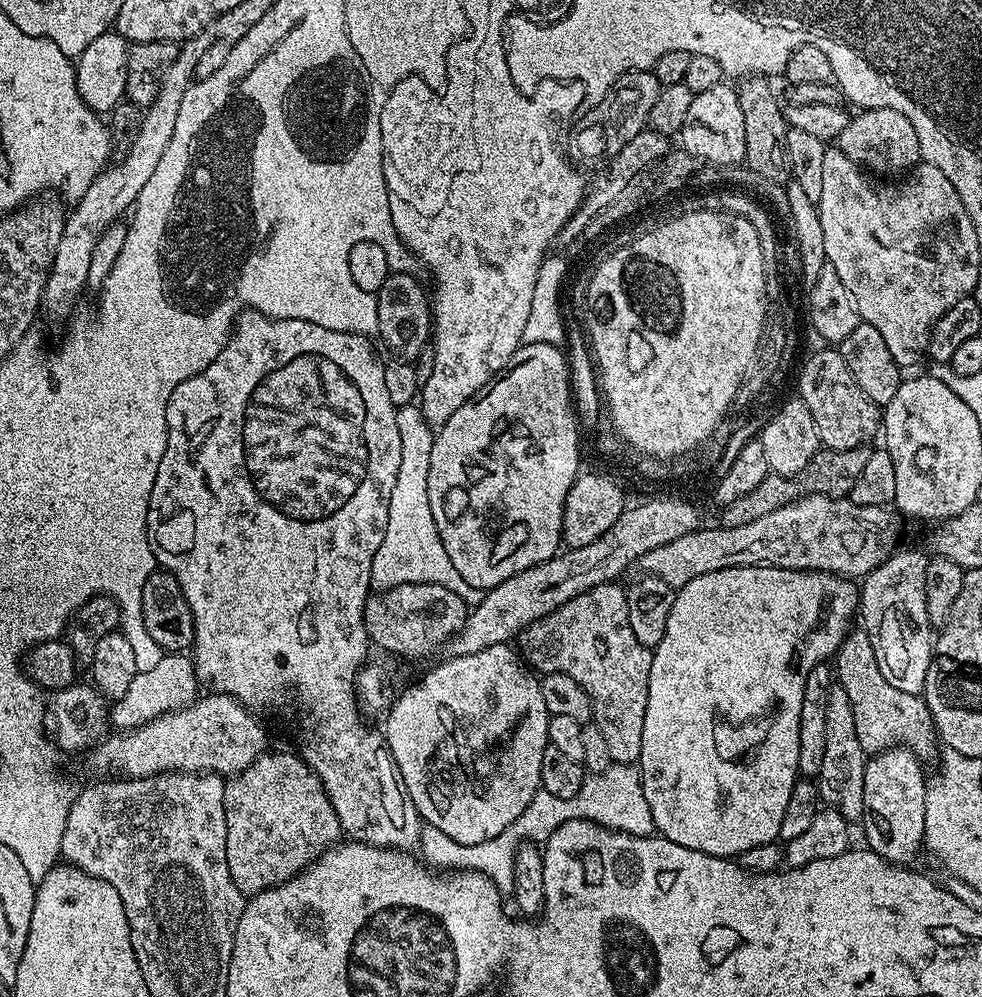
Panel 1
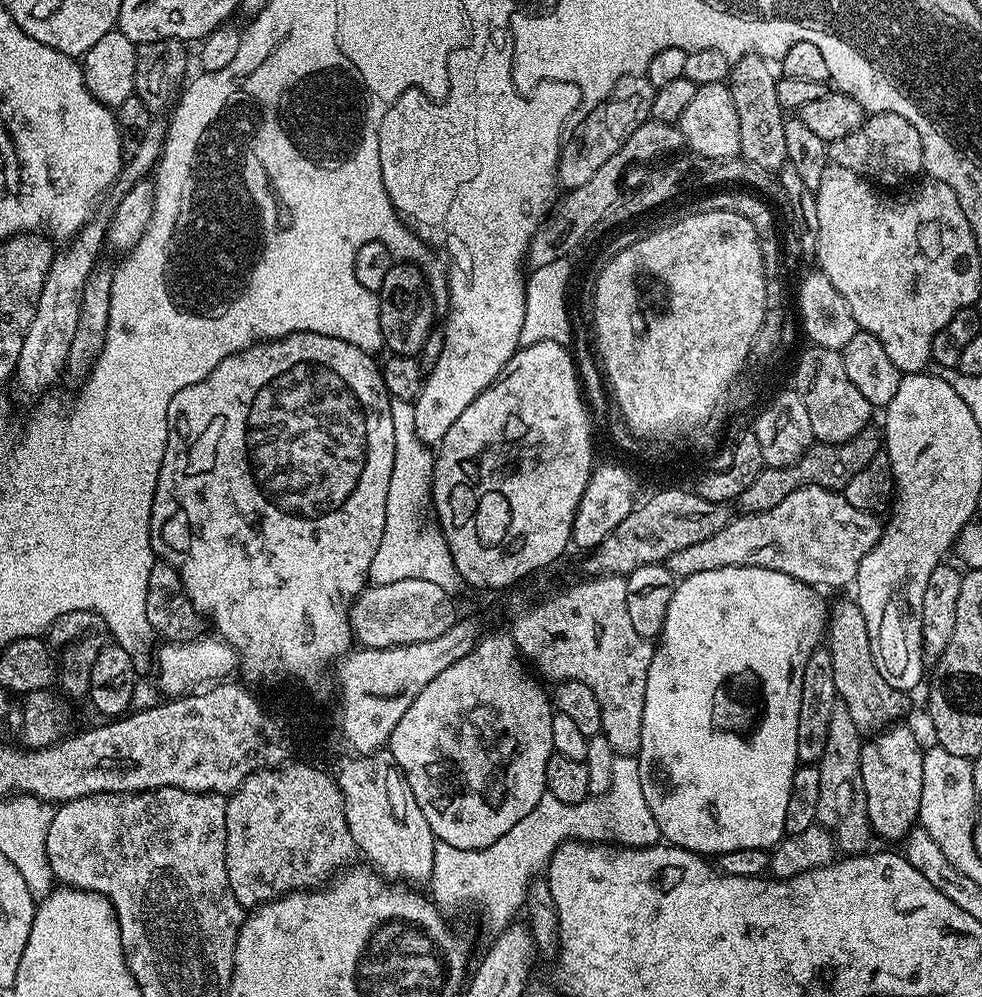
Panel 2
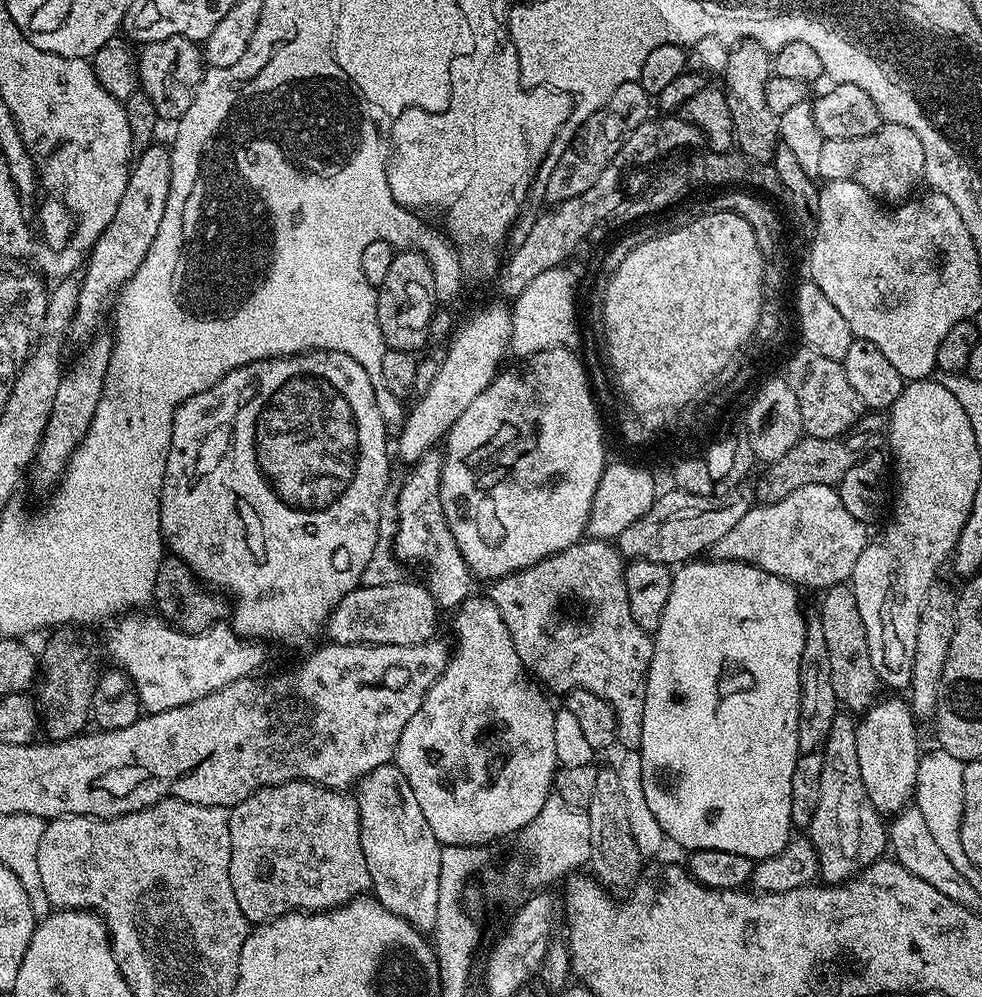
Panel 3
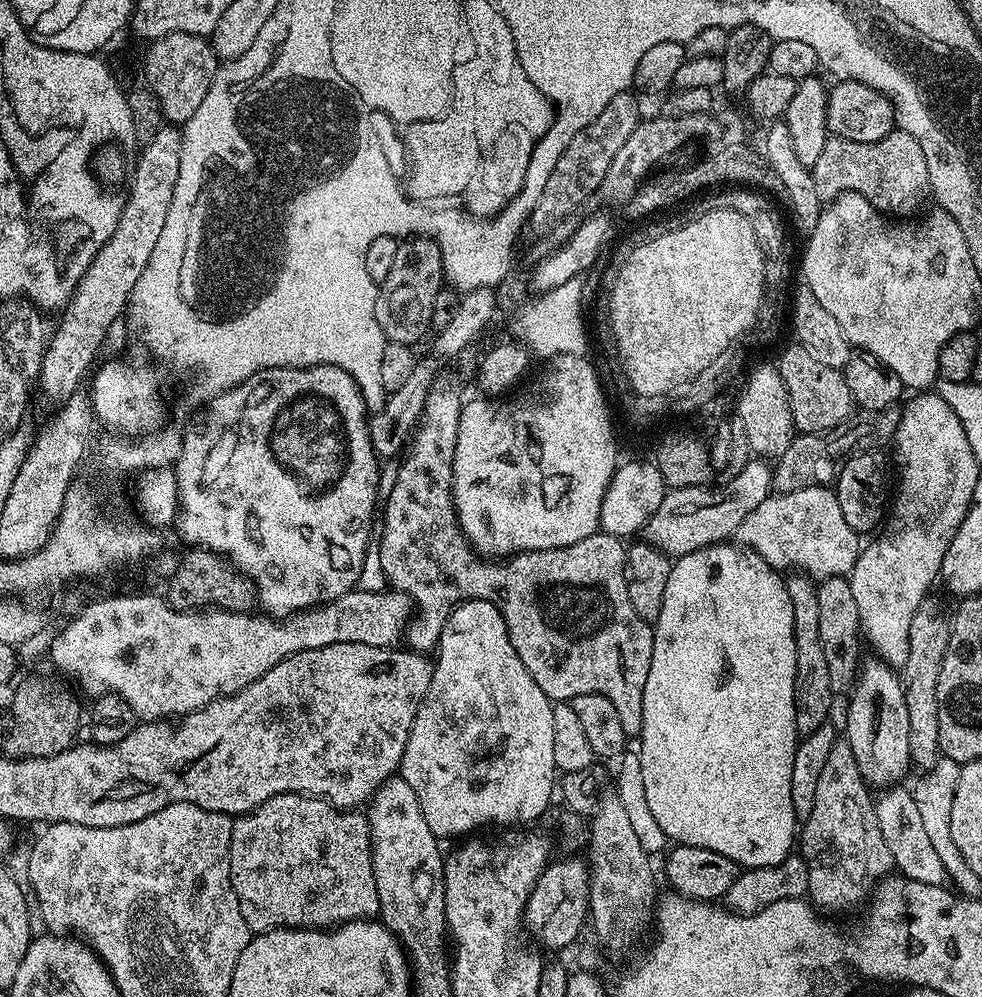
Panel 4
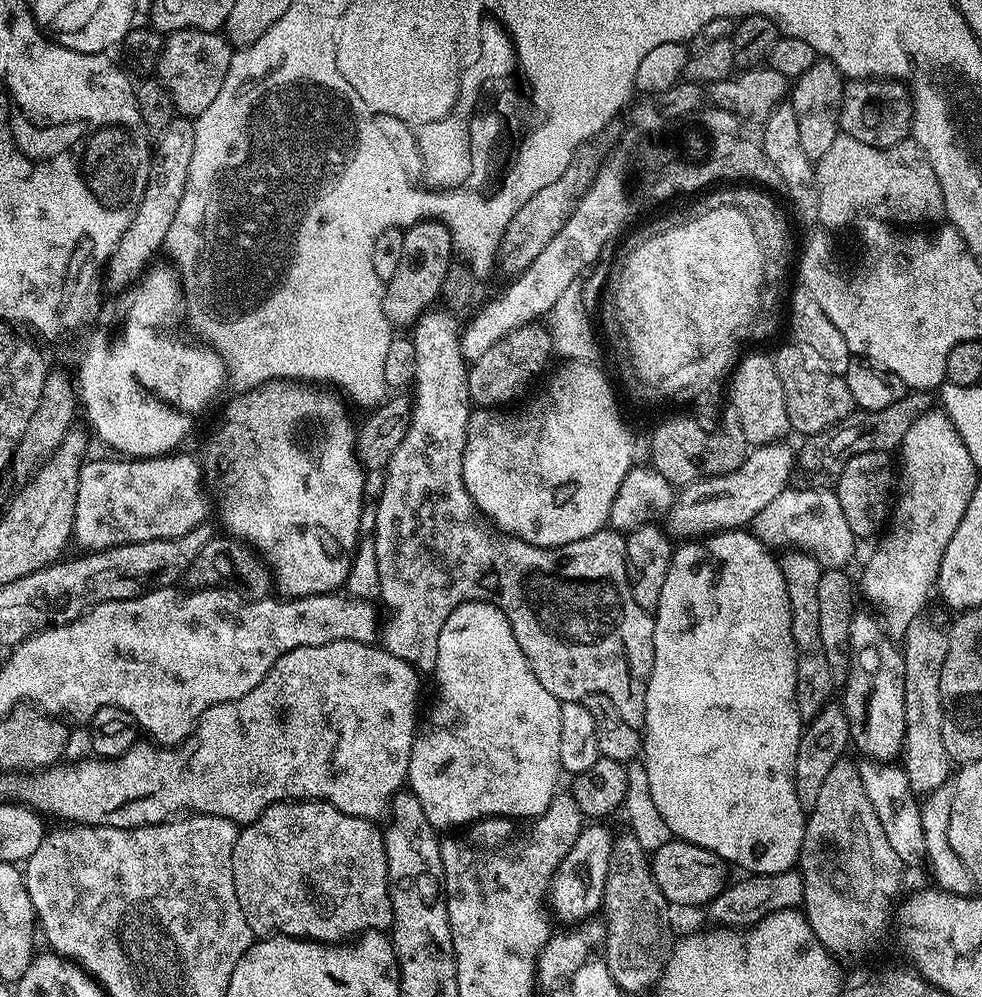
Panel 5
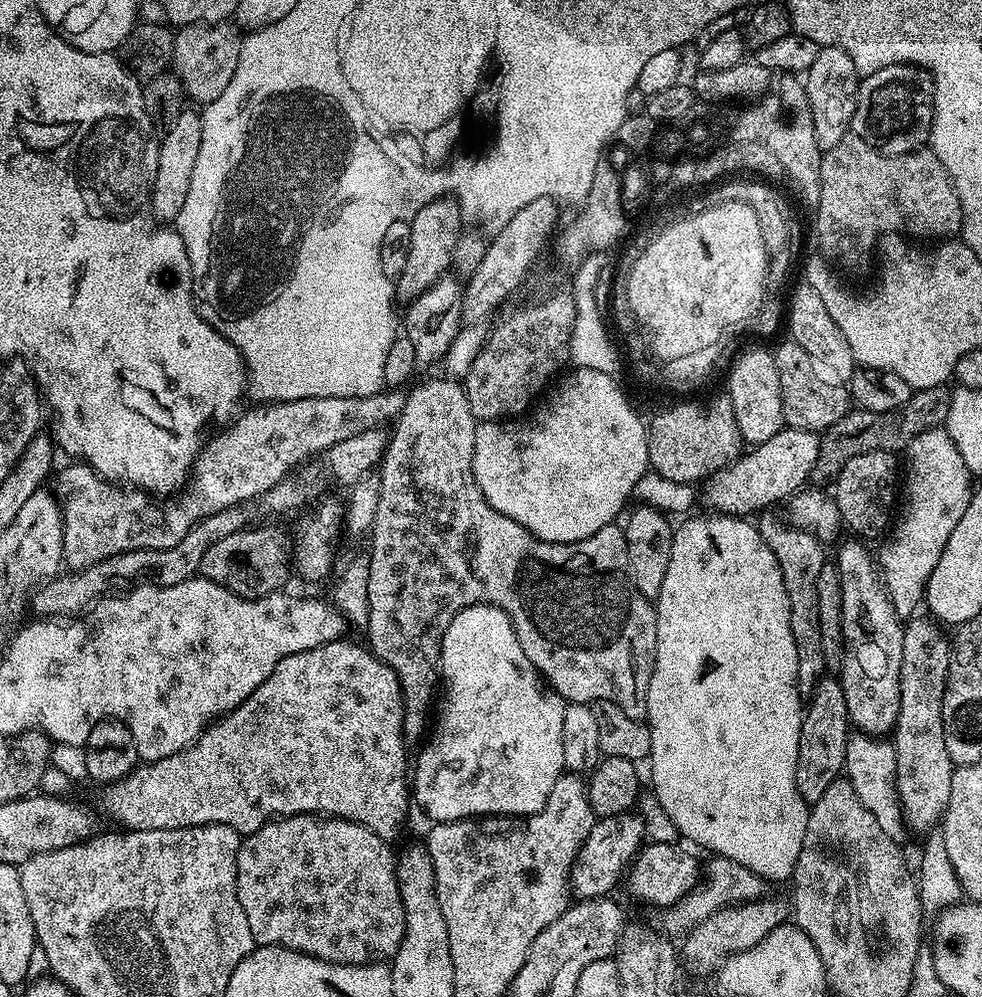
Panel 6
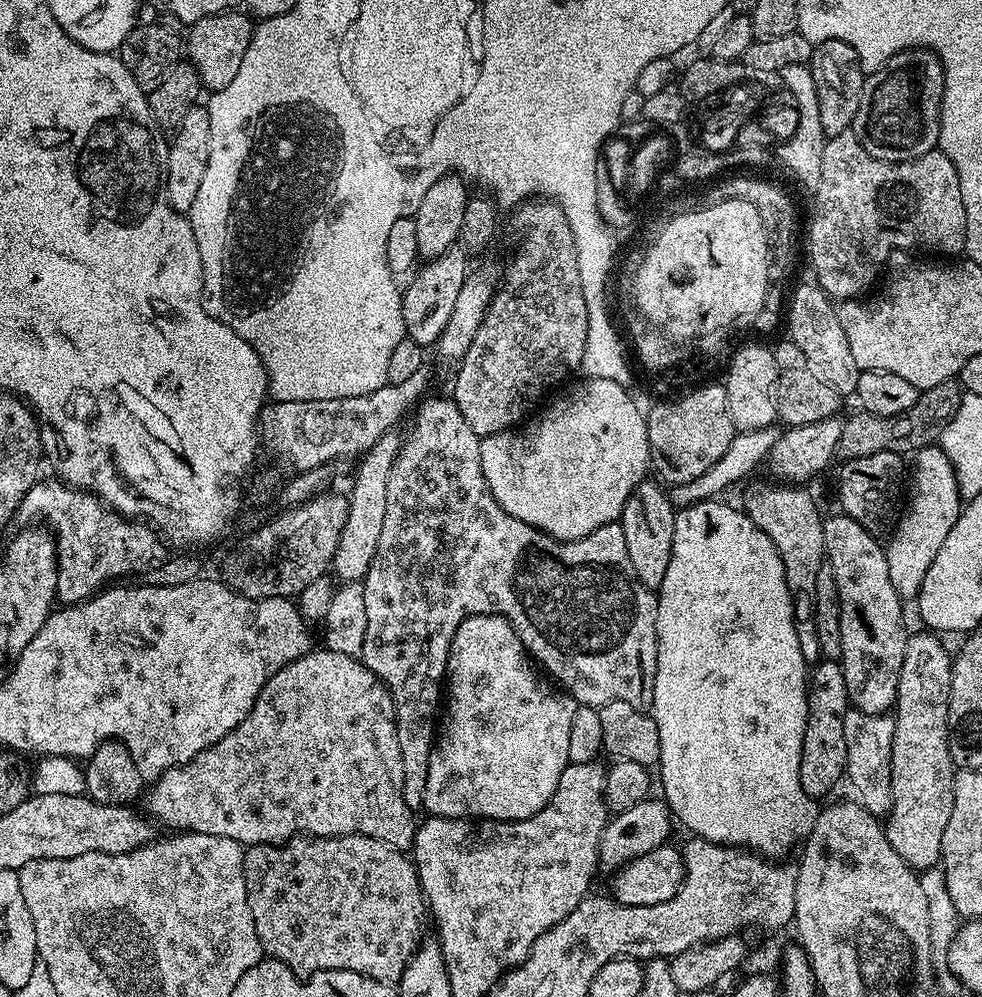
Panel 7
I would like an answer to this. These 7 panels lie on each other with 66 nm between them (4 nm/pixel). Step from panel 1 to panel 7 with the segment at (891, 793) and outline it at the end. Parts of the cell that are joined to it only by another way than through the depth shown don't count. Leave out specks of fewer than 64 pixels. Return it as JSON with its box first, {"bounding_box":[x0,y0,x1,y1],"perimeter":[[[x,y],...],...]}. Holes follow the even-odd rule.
{"bounding_box":[823,515,910,716],"perimeter":[[[835,515],[823,517],[824,554],[834,570],[834,582],[838,582],[842,634],[839,663],[846,678],[848,703],[857,712],[882,716],[895,705],[902,658],[910,635],[909,629],[904,629],[902,597],[894,590],[894,582],[890,582],[885,545],[858,526],[854,518]]]}

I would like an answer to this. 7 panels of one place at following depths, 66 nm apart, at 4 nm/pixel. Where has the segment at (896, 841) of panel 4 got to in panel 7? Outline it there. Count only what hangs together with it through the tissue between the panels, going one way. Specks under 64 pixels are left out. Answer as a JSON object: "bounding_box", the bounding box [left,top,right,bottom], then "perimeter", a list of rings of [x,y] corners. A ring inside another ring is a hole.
{"bounding_box":[844,710,895,818],"perimeter":[[[849,710],[844,719],[846,734],[846,780],[852,783],[855,799],[861,808],[877,818],[887,817],[892,809],[892,747],[895,719],[885,714],[875,716]]]}

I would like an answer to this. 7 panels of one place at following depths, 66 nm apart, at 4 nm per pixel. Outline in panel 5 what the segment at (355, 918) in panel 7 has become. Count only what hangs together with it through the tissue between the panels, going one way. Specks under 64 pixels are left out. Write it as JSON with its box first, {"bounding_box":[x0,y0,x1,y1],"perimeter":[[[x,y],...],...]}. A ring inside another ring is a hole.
{"bounding_box":[234,800,392,944],"perimeter":[[[297,800],[283,804],[271,804],[254,822],[243,825],[236,833],[234,842],[234,890],[242,906],[242,914],[250,926],[253,937],[299,936],[301,940],[316,940],[319,944],[340,944],[351,941],[366,932],[381,932],[391,929],[392,903],[388,893],[388,863],[383,831],[373,821],[346,814],[324,800]]]}

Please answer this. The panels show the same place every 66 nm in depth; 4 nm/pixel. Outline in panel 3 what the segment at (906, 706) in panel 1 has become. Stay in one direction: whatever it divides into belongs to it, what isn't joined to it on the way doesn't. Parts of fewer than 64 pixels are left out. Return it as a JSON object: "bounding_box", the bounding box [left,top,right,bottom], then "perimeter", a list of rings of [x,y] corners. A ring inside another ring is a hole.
{"bounding_box":[818,583,878,714],"perimeter":[[[851,583],[835,584],[823,589],[818,615],[822,622],[822,634],[826,637],[826,647],[830,654],[830,679],[834,681],[834,694],[841,705],[844,704],[849,713],[860,714],[869,708],[877,699],[878,681],[876,671],[870,662],[868,643],[866,642],[866,626],[862,626],[862,614],[858,614],[858,601],[854,598]]]}

